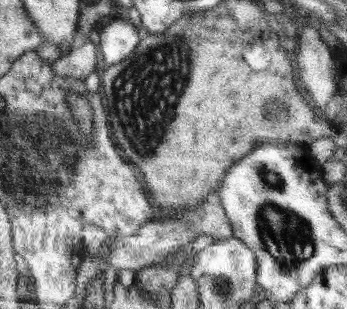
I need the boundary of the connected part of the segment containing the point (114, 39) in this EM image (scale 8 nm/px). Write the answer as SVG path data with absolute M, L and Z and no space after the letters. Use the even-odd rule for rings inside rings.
M129 19L106 20L99 29L99 48L103 54L103 64L107 66L127 58L140 41L137 28Z

